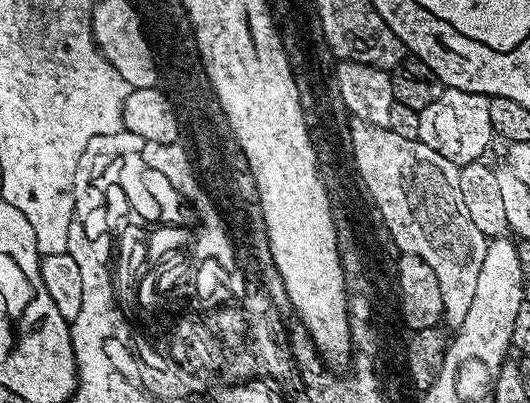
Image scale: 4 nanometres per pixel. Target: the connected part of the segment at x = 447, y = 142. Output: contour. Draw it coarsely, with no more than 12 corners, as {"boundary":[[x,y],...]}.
{"boundary":[[458,88],[421,111],[419,134],[455,165],[495,140],[489,97]]}

